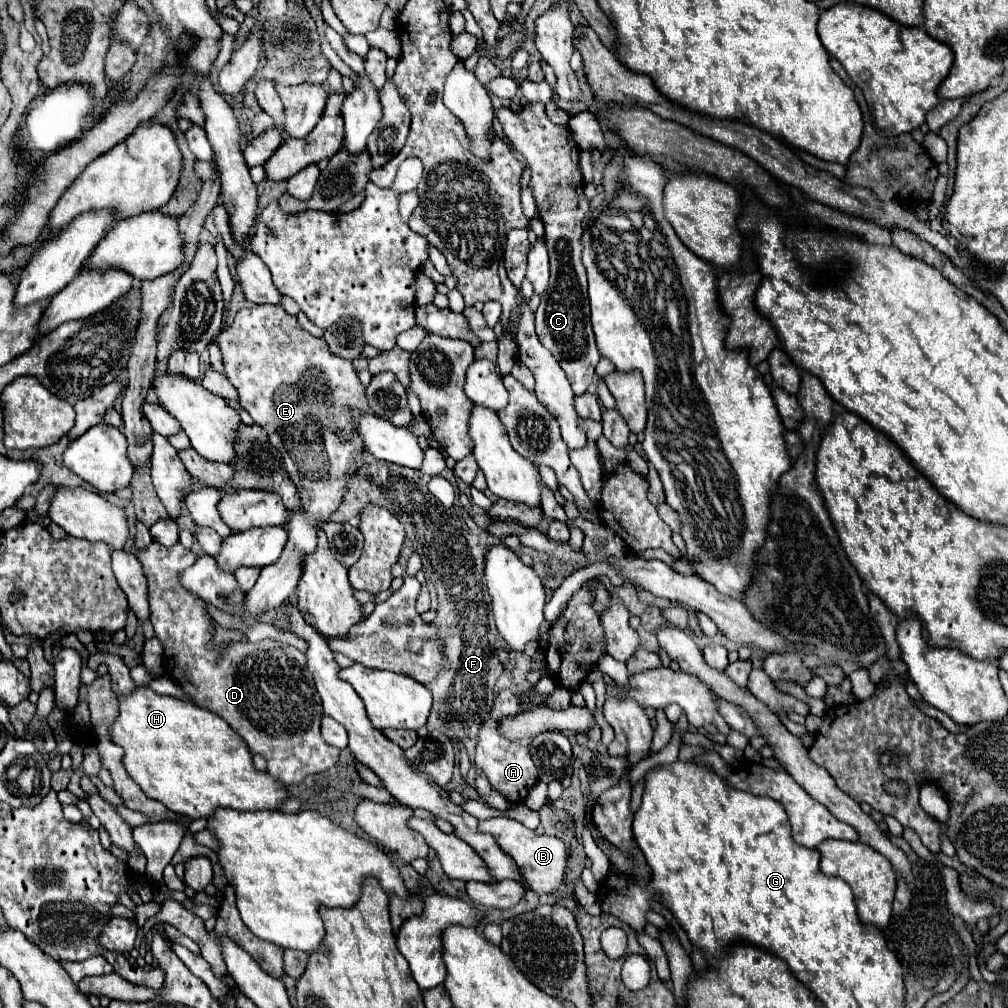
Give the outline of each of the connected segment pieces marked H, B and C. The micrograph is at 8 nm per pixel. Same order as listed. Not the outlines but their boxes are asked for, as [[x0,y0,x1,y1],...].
[[112,687,288,819],[480,817,570,893],[498,103,600,395]]

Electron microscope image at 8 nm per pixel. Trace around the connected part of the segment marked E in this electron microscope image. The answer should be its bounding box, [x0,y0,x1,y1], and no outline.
[216,305,374,623]

